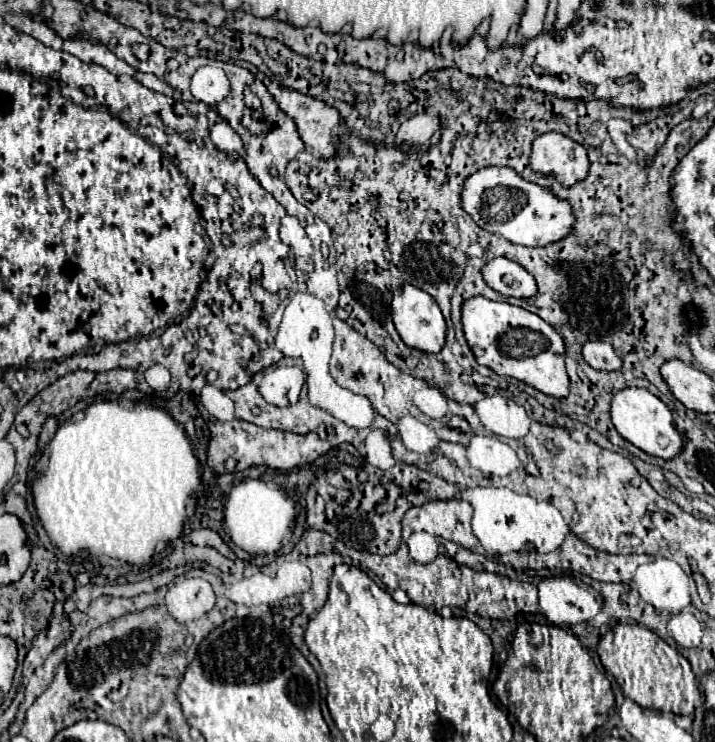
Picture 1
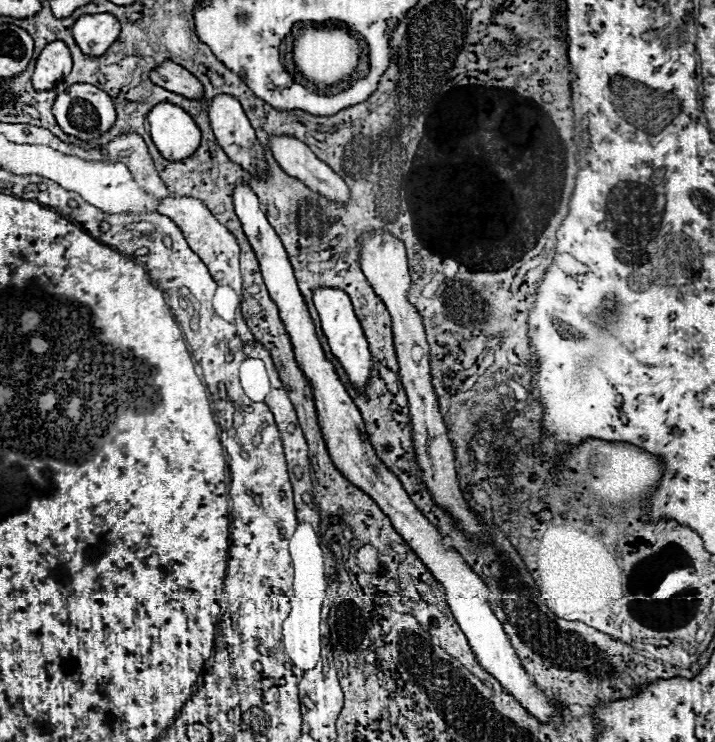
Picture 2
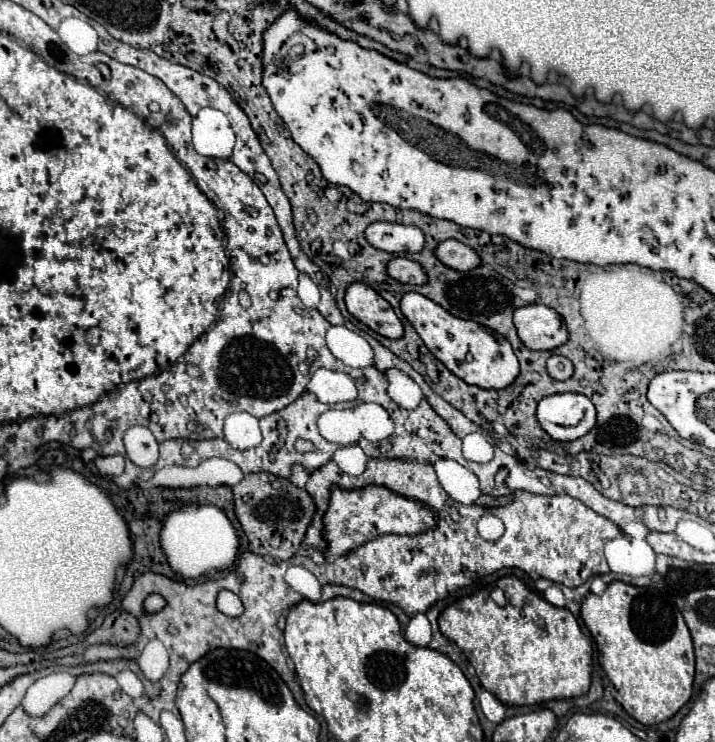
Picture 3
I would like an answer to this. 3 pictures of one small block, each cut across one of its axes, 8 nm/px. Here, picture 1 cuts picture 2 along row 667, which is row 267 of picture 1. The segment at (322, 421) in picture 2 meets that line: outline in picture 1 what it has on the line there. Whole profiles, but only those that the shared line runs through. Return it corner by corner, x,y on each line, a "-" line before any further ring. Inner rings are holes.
492,258
486,262
482,268
482,278
502,296
530,298
536,294
534,278
520,264
508,258

